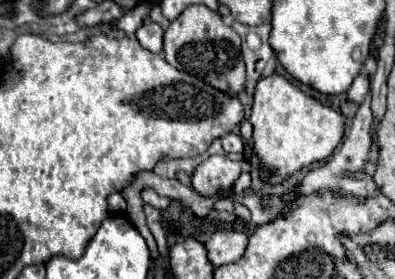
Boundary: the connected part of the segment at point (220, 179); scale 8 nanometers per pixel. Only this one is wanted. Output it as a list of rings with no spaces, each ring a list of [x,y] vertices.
[[[212,155],[212,157],[202,161],[194,169],[194,173],[192,173],[192,187],[202,197],[214,197],[220,191],[228,191],[234,185],[234,181],[240,177],[242,171],[244,171],[244,161],[230,161],[226,155]]]

